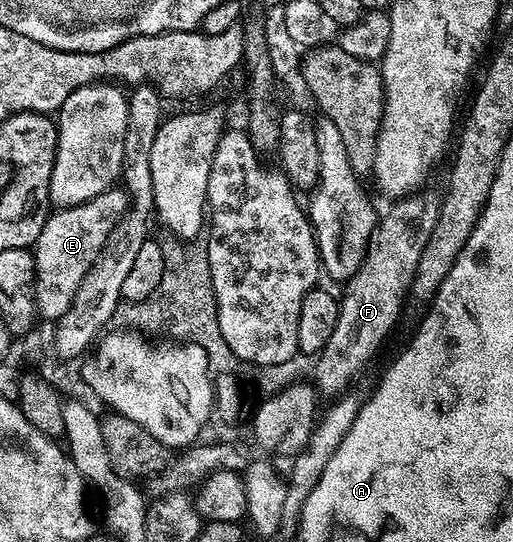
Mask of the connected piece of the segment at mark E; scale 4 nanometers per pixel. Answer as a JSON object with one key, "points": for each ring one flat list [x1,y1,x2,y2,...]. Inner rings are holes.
{"points":[[114,187,87,203,50,212,43,231,39,231,37,244,31,249,37,272,33,279,33,303,40,320,55,323,67,311,67,307,71,307,75,291,79,291,79,283,83,283,87,271,97,262,97,256,111,231,128,207,129,199,124,188]]}

